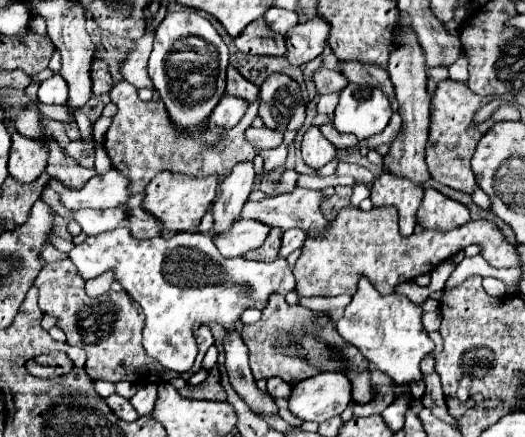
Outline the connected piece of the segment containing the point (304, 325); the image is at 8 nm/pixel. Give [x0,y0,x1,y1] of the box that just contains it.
[242,295,370,385]

